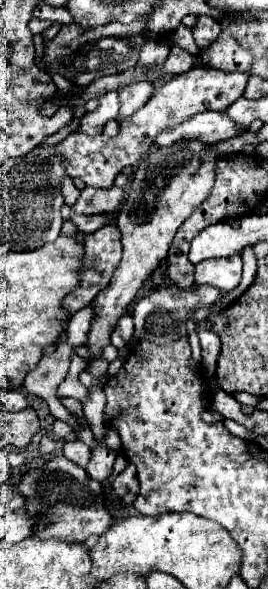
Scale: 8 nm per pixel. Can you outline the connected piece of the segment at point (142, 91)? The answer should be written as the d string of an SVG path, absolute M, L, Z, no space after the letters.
M140 79L140 81L132 81L132 83L124 83L120 85L120 115L132 115L134 111L138 111L154 93L154 81L148 79Z

